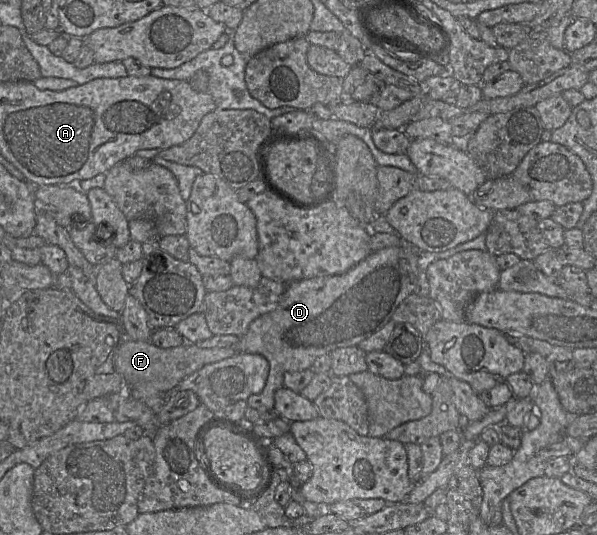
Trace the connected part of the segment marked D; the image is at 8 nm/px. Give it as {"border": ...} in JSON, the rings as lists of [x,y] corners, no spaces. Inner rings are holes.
{"border":[[[396,246],[373,251],[343,274],[317,276],[287,285],[286,291],[278,300],[277,308],[255,319],[240,341],[231,346],[239,353],[262,355],[269,362],[264,389],[261,393],[250,396],[246,401],[247,406],[258,411],[273,410],[274,394],[283,387],[284,373],[309,369],[316,358],[338,348],[358,346],[361,341],[382,329],[391,320],[401,302],[414,293],[420,272],[420,256],[413,247]]]}

